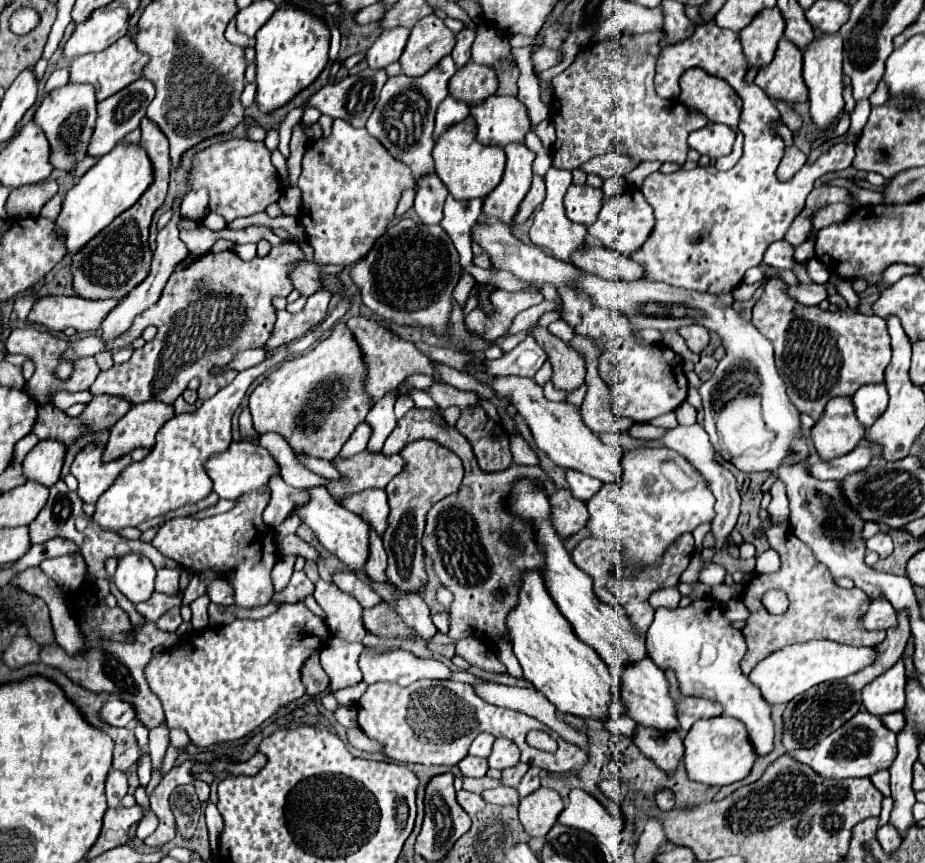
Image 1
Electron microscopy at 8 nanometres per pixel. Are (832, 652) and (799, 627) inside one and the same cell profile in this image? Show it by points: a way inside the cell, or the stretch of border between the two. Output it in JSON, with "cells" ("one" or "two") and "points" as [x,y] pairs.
{"cells":"two","points":[[748,675],[771,653],[787,645],[794,645],[795,643],[808,640],[831,640],[853,645],[854,647],[877,647]]}

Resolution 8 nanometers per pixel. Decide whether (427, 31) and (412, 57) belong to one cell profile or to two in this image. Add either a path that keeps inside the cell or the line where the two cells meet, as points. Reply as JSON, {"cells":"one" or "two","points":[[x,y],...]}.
{"cells":"one","points":[[423,42]]}

